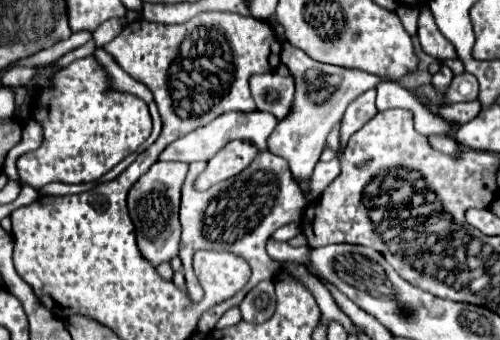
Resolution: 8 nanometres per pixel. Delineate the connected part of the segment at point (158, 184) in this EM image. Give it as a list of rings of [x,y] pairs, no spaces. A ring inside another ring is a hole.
[[[156,162],[144,176],[140,176],[140,180],[128,192],[128,212],[136,228],[138,246],[144,258],[150,260],[154,266],[158,266],[160,262],[168,262],[178,254],[180,242],[178,208],[186,172],[188,172],[186,162]]]

